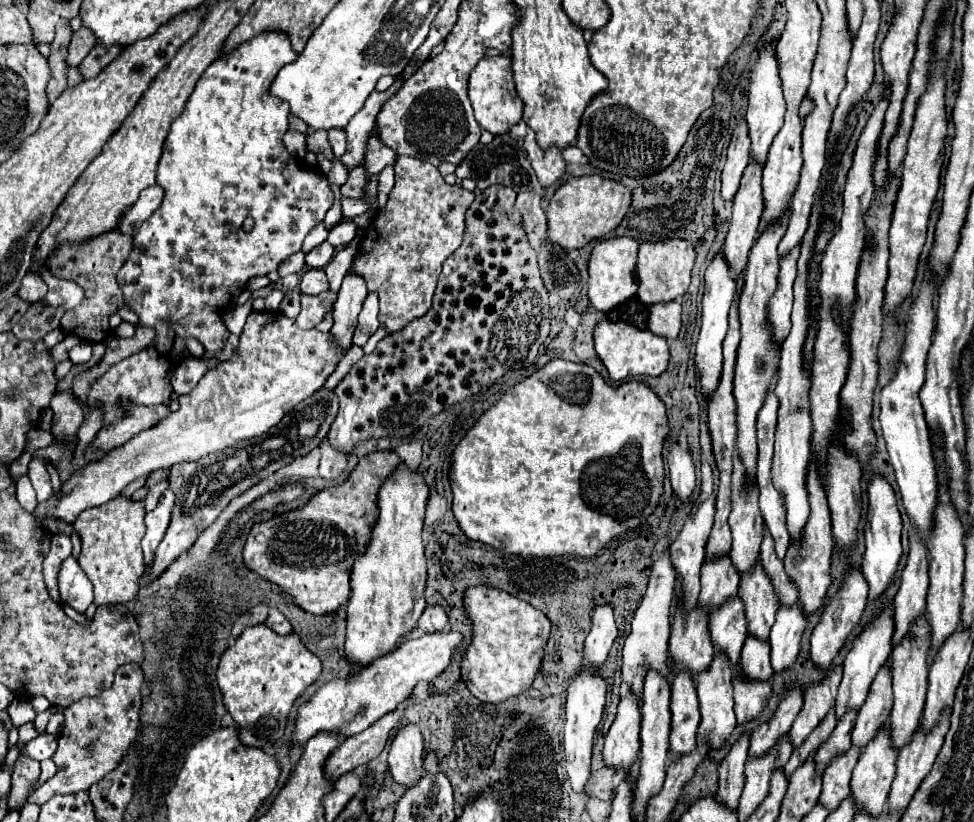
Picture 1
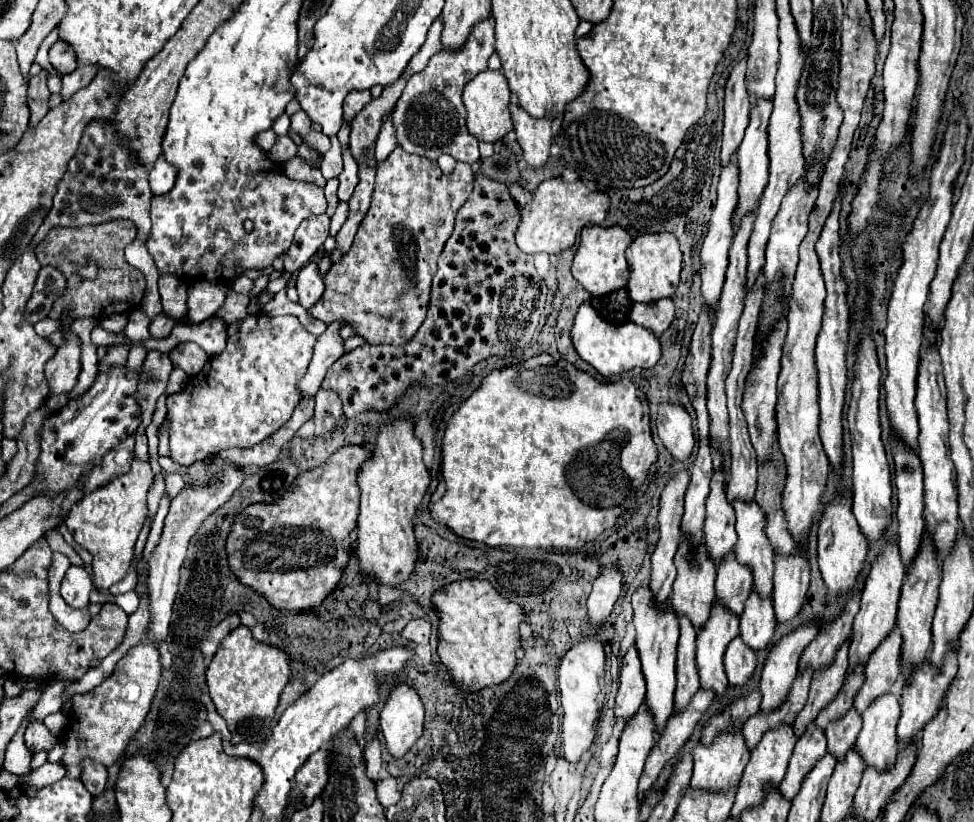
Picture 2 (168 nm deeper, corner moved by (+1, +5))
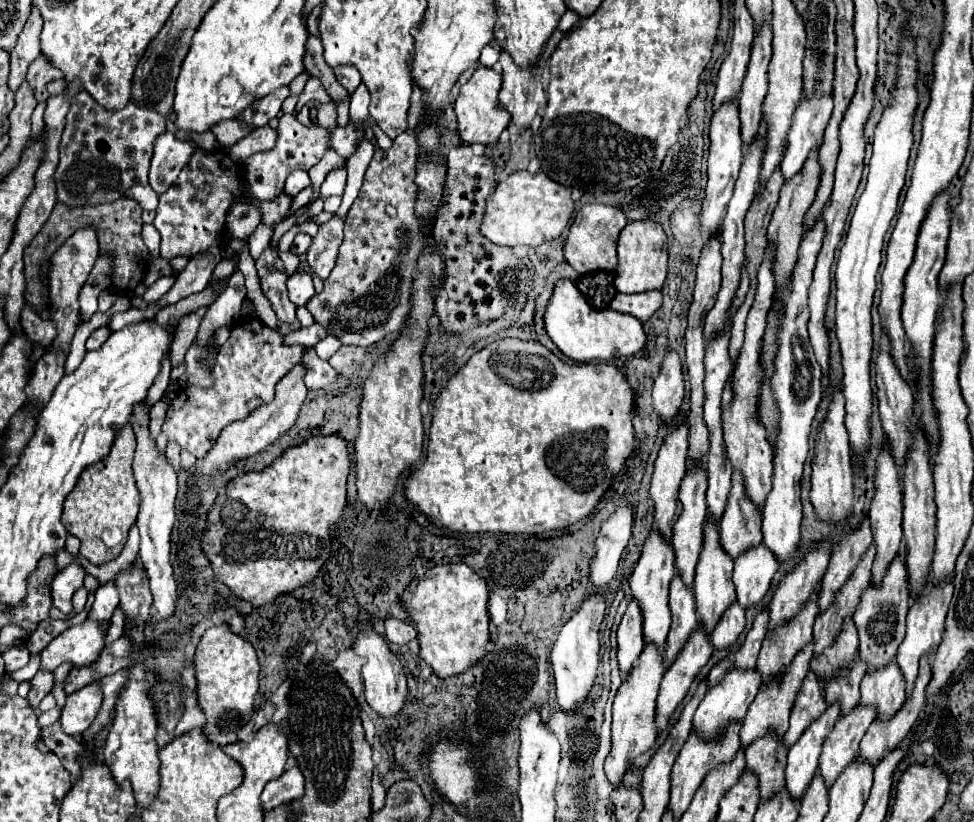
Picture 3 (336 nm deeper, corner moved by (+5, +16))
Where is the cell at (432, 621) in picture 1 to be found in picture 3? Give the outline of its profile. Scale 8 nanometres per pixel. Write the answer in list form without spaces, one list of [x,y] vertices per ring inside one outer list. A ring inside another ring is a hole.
[[[395,618],[383,620],[383,632],[385,632],[387,640],[391,640],[393,644],[399,644],[399,646],[409,644],[417,636],[417,632],[415,632],[415,628],[411,624],[395,620]]]

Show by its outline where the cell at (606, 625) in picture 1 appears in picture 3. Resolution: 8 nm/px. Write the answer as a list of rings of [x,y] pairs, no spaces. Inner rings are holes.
[[[629,506],[617,508],[601,526],[595,542],[595,556],[591,560],[591,580],[595,586],[605,586],[617,574],[621,554],[631,538],[633,510]]]

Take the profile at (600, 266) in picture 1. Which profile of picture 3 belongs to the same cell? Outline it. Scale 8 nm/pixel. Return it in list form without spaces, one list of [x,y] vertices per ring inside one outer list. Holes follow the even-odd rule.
[[[585,204],[577,212],[569,228],[569,236],[563,246],[565,260],[579,274],[587,274],[595,270],[615,270],[617,268],[617,238],[621,230],[625,228],[625,224],[627,224],[627,218],[619,208],[605,206],[605,204]]]

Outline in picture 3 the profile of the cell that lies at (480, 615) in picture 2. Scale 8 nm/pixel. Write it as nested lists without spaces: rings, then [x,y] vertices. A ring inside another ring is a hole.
[[[443,564],[435,566],[425,578],[415,580],[405,588],[399,602],[403,610],[407,612],[409,620],[417,628],[417,640],[419,640],[419,658],[425,660],[433,672],[441,678],[461,674],[475,662],[479,662],[485,656],[485,644],[489,642],[489,614],[487,614],[487,598],[489,588],[481,576],[477,576],[467,564]]]

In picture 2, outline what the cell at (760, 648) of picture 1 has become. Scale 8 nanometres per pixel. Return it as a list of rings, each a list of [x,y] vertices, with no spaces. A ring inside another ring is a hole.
[[[755,593],[749,595],[747,607],[741,615],[741,639],[753,651],[763,651],[775,631],[775,613],[771,599],[759,599]]]

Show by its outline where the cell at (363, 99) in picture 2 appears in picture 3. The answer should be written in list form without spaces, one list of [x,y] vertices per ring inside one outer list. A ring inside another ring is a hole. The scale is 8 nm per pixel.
[[[341,64],[341,66],[335,66],[335,78],[339,80],[339,84],[347,90],[347,92],[353,92],[359,84],[361,84],[361,76],[357,72],[355,66],[351,64]]]

